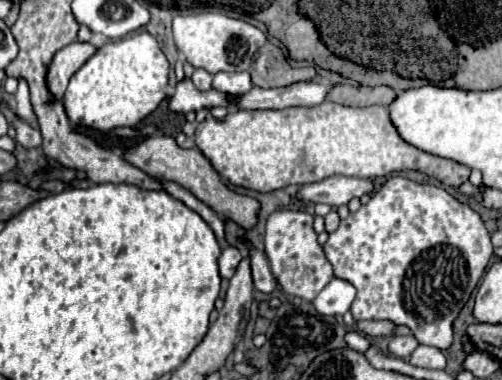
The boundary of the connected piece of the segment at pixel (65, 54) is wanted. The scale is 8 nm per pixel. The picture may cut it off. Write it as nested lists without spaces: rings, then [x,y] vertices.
[[[73,42],[65,48],[61,48],[49,68],[47,68],[47,90],[53,96],[53,100],[63,100],[63,94],[67,90],[67,84],[71,80],[71,76],[95,54],[95,46],[91,44],[81,44],[81,42]]]

